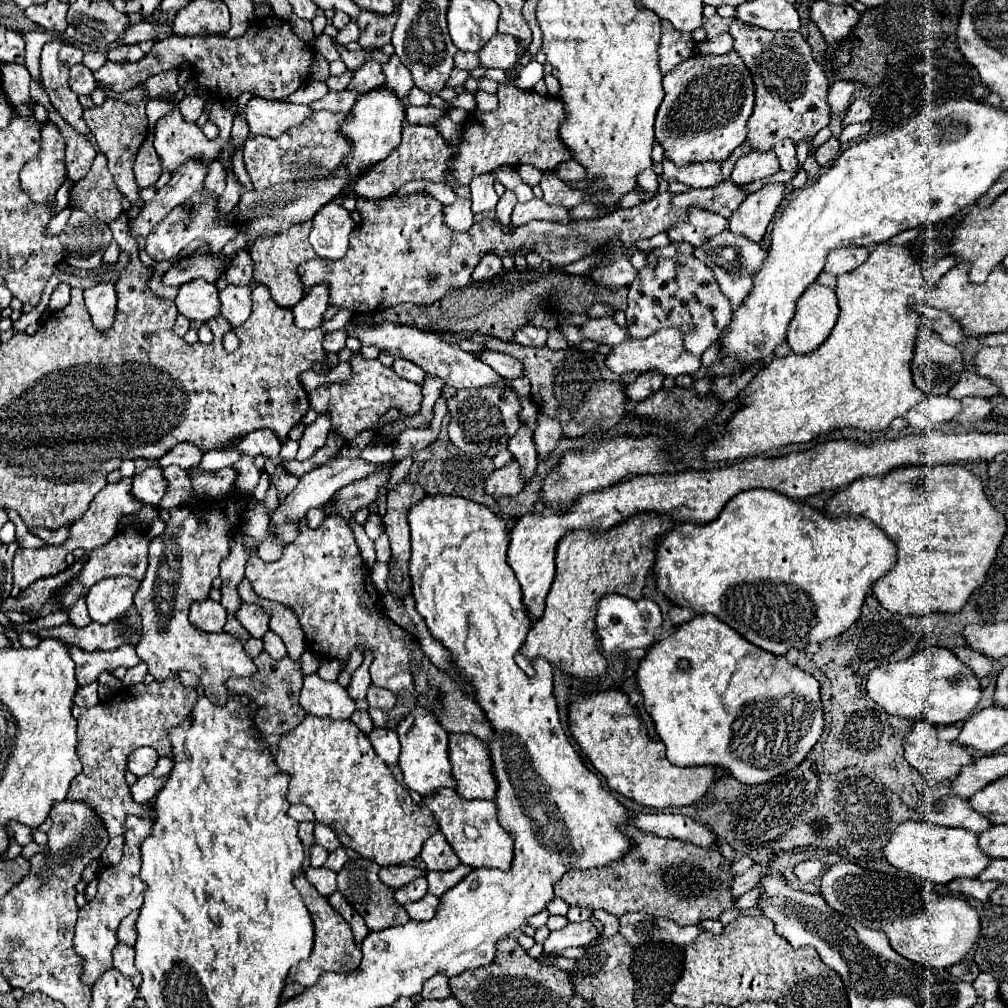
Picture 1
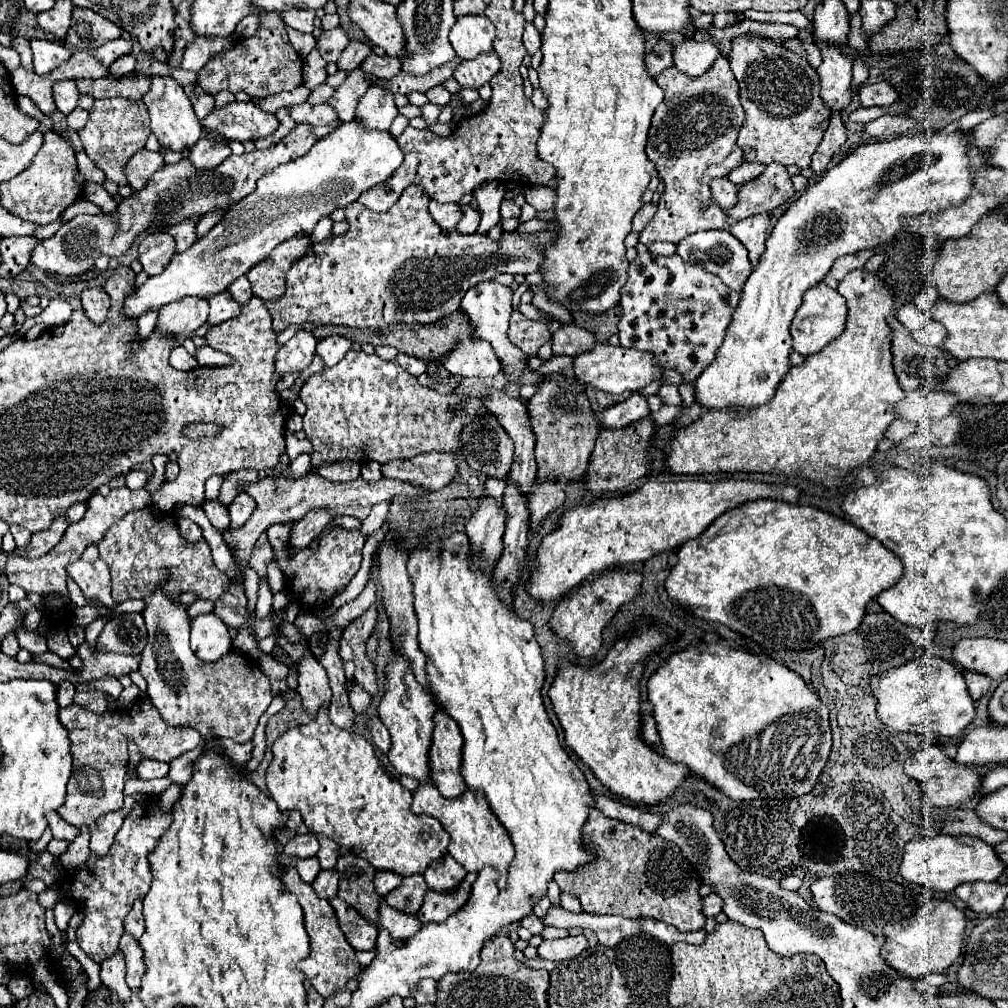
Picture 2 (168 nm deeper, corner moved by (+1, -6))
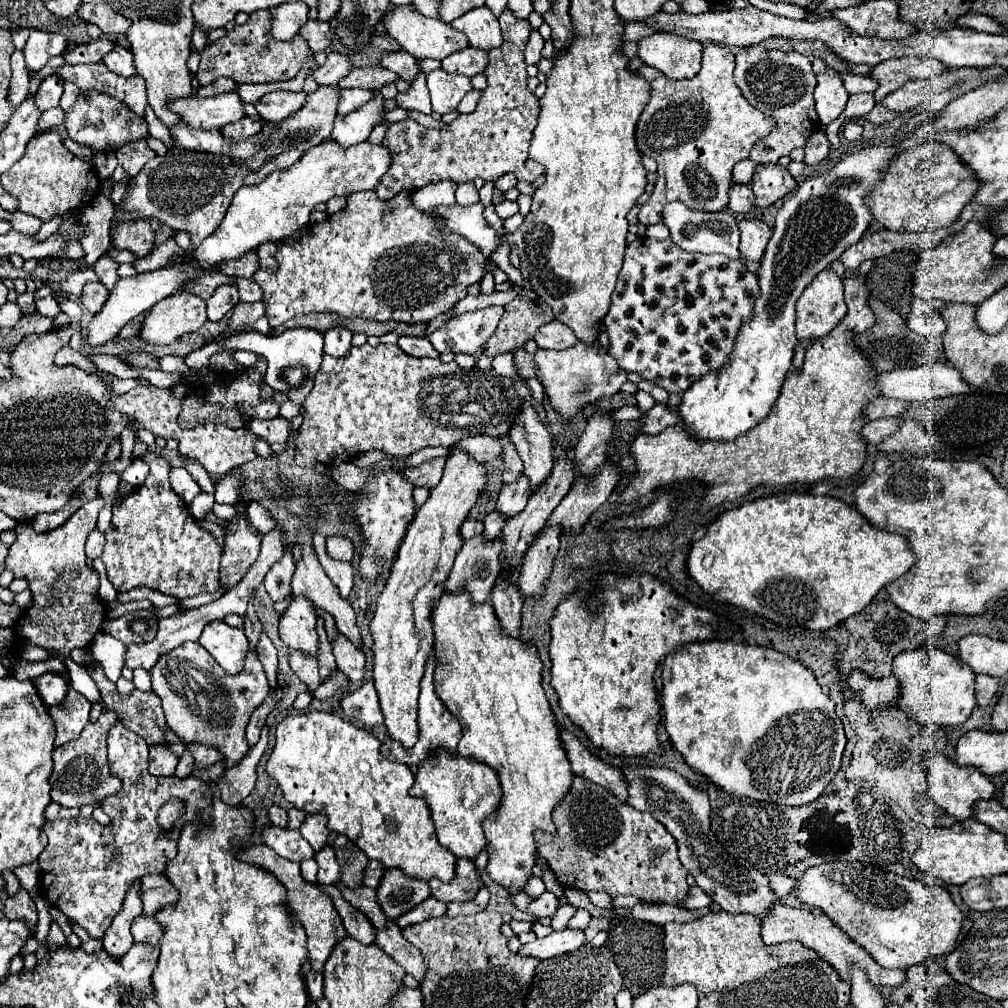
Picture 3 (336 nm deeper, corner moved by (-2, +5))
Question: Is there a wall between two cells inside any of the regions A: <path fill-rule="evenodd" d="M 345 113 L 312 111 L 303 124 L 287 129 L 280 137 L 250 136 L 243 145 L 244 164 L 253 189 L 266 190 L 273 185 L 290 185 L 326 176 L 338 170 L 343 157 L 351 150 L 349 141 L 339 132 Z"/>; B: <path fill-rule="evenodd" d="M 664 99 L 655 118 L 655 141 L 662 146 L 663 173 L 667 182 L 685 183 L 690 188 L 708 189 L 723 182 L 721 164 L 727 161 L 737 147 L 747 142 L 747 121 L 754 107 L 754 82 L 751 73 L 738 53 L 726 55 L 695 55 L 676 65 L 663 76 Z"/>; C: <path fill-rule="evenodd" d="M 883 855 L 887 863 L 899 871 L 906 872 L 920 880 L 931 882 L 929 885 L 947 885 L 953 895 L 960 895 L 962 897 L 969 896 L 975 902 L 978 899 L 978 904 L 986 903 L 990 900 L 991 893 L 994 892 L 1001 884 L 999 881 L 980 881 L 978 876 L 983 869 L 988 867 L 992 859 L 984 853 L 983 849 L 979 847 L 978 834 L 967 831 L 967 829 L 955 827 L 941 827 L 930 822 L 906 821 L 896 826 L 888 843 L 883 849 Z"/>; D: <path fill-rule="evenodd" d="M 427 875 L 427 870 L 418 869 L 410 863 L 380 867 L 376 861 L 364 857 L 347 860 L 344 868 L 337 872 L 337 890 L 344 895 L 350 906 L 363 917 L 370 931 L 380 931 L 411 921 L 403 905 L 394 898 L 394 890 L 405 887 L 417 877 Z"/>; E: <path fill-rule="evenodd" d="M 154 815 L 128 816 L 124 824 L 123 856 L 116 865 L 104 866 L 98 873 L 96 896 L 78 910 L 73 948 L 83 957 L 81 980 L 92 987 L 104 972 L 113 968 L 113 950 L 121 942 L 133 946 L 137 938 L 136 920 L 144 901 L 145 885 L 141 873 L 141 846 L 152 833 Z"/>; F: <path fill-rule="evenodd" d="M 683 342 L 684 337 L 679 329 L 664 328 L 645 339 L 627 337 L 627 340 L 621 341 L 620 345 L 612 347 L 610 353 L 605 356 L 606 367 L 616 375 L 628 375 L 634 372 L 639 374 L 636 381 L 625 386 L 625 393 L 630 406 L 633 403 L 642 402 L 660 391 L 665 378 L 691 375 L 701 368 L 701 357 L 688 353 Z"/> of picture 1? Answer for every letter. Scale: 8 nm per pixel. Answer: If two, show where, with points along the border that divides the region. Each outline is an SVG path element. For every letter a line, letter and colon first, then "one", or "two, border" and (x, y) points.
A: one
B: two, border (664, 158), (671, 160), (677, 166), (703, 161), (717, 161), (720, 164)
C: two, border (977, 878), (959, 877), (950, 880), (946, 884)
D: two, border (381, 867), (378, 877), (394, 889)
E: two, border (138, 911), (132, 910), (119, 923), (116, 932), (116, 938), (119, 941)
F: two, border (639, 374), (646, 371), (655, 371), (665, 377)

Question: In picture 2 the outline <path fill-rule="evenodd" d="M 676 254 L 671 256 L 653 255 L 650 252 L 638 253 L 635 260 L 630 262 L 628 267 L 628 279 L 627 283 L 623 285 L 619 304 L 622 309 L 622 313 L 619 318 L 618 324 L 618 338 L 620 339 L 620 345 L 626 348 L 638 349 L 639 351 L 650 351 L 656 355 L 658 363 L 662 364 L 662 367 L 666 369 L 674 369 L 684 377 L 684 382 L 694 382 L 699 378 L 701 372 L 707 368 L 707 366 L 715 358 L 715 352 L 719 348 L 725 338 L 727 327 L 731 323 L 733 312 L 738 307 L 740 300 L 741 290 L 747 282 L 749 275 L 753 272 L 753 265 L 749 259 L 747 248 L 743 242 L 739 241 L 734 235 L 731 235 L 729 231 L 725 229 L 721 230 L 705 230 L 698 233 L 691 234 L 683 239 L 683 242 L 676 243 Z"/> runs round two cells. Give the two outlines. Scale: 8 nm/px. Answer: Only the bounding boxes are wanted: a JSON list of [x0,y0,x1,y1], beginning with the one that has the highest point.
[[676,229,754,294],[618,252,740,382]]

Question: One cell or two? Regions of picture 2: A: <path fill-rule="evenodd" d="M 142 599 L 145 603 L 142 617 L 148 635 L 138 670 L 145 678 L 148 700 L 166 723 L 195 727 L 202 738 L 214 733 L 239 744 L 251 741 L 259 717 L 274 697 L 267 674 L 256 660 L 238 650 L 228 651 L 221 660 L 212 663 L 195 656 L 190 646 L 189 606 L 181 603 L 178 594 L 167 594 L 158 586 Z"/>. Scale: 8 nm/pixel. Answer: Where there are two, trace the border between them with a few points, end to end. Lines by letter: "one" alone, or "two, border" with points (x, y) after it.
A: one

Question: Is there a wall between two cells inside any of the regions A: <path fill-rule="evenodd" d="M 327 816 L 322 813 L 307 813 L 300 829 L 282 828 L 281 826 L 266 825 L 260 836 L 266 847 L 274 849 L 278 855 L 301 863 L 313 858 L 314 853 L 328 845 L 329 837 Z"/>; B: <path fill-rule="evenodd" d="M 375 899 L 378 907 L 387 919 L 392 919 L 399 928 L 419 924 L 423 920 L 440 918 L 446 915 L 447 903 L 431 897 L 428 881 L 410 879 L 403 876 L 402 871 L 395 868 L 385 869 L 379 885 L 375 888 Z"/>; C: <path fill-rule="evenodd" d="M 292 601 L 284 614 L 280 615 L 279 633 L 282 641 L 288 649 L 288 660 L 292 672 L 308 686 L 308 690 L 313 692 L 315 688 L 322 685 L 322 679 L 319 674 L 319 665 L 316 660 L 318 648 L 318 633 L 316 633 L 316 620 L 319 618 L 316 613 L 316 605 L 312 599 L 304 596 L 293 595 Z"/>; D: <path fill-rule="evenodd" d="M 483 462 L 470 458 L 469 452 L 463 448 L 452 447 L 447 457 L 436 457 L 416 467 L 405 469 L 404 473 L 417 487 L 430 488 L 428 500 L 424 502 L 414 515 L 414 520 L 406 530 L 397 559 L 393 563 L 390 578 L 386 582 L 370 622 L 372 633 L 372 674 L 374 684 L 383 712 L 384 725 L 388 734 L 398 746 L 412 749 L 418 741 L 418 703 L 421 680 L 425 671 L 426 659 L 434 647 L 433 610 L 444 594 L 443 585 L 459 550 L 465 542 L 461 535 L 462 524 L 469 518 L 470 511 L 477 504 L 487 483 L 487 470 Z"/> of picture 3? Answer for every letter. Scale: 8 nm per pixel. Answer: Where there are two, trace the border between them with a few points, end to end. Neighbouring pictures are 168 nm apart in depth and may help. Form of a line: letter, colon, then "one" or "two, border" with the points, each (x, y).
A: two, border (299, 829), (298, 831), (301, 836), (315, 851)
B: two, border (430, 897), (426, 897), (393, 921)
C: two, border (289, 648), (298, 648), (305, 653), (314, 655)
D: two, border (447, 457), (441, 477), (430, 489)

